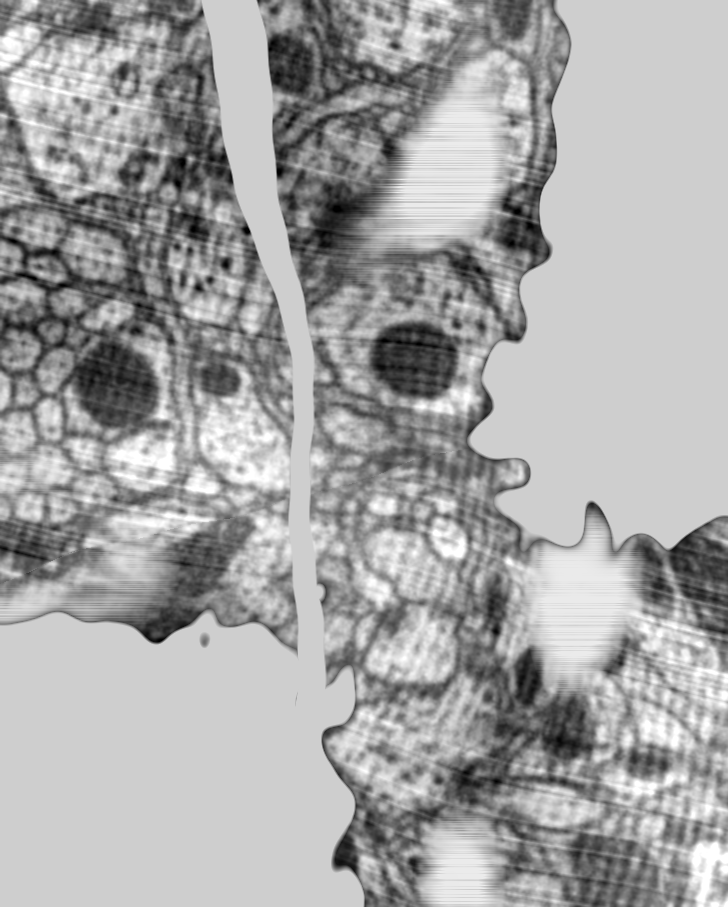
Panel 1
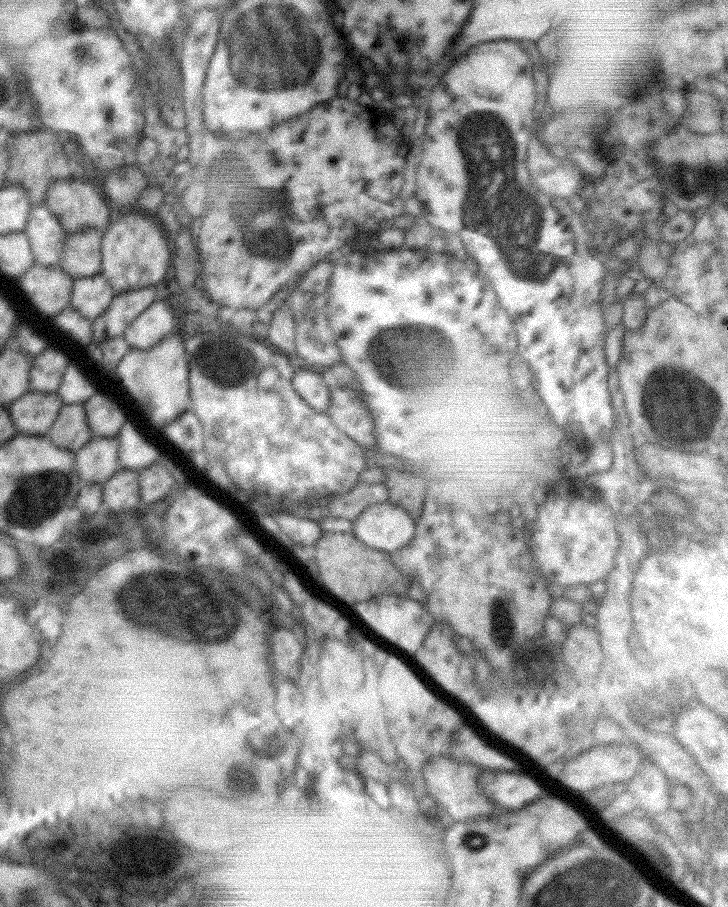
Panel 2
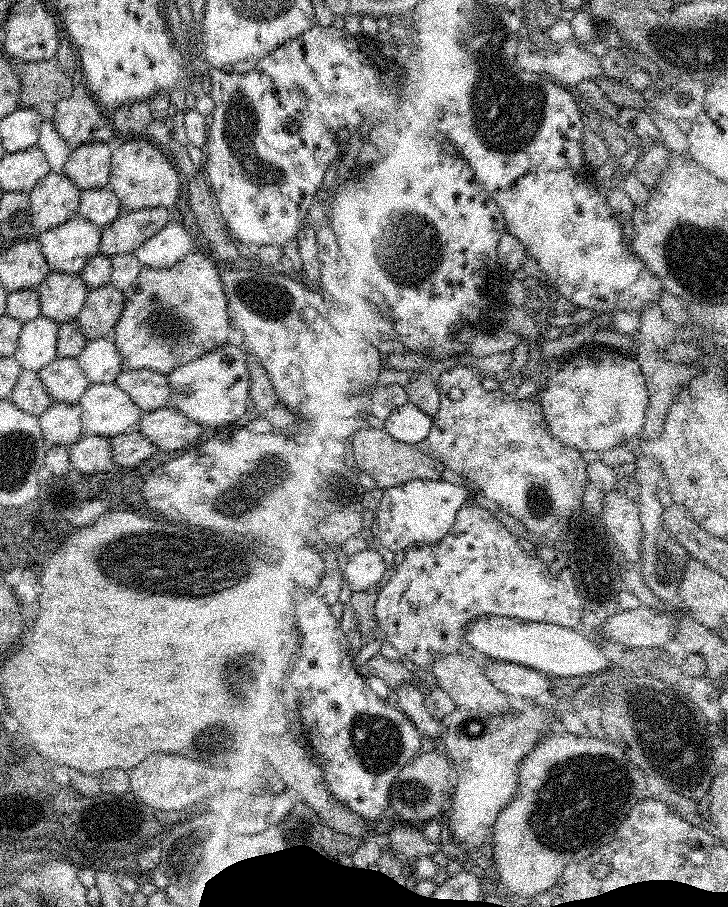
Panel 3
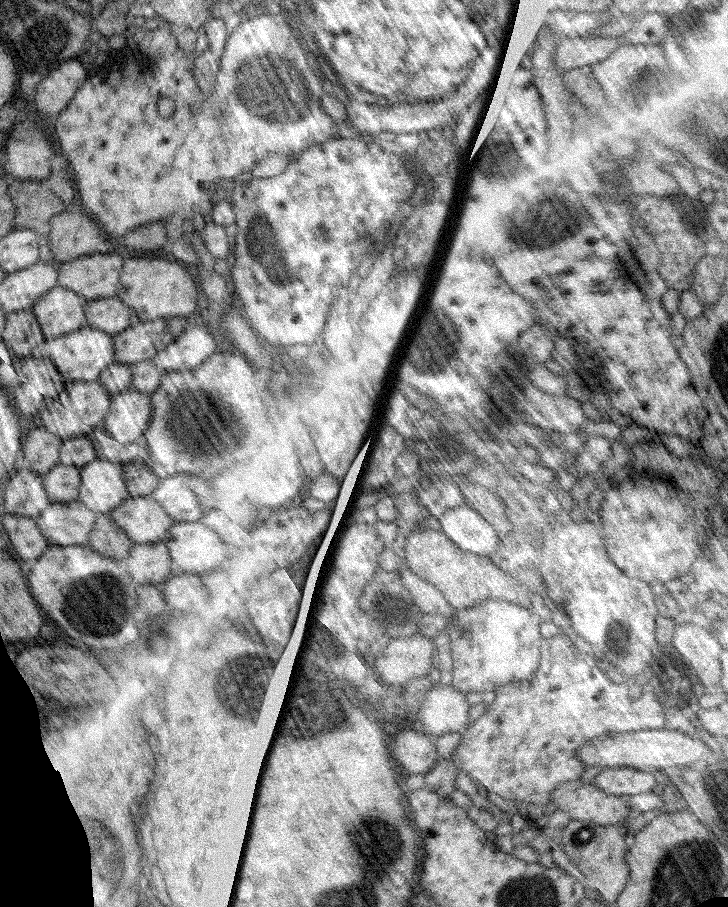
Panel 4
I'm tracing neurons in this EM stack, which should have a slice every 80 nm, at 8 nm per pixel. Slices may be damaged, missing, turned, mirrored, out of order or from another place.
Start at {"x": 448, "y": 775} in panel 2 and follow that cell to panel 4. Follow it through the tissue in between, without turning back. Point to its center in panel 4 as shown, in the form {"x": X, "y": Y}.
{"x": 583, "y": 803}

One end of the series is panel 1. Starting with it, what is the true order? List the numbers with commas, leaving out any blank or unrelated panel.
1, 4, 3, 2

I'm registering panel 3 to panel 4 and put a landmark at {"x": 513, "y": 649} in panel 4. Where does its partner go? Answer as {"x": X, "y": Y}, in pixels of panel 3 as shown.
{"x": 429, "y": 520}

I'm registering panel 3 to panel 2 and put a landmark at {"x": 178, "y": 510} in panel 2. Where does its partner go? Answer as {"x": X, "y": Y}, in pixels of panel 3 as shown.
{"x": 171, "y": 474}

